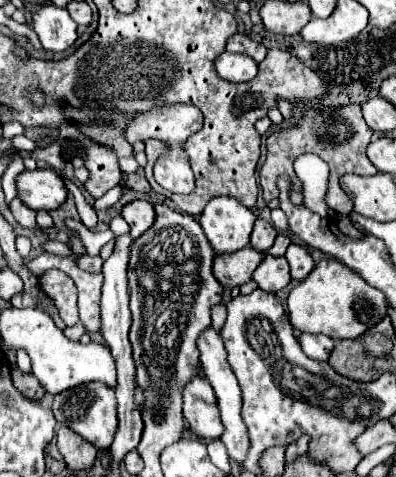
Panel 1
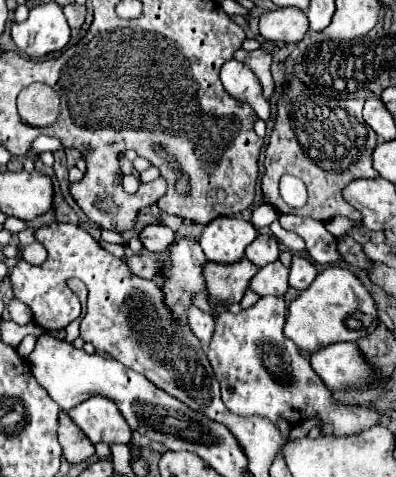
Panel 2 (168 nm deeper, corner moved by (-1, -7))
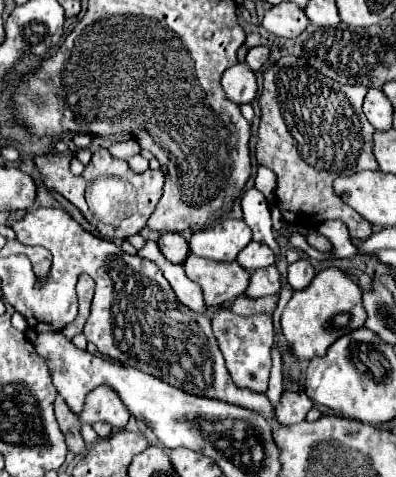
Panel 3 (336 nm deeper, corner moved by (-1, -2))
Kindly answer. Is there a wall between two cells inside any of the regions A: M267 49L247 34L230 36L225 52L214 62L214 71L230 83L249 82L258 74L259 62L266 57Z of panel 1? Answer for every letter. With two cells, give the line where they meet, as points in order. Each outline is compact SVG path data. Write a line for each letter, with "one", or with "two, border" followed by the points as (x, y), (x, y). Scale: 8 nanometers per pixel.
A: two, border (225, 52), (246, 53), (258, 63)

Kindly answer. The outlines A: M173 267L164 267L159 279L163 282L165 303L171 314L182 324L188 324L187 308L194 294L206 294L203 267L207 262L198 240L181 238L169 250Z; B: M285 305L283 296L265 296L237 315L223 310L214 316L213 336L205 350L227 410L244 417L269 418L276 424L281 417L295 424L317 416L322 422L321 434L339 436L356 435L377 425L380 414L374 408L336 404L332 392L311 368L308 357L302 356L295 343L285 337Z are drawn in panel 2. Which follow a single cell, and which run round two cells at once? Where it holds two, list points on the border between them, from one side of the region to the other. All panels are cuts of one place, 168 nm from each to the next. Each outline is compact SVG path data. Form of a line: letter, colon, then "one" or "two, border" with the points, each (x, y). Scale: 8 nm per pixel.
A: one
B: one

